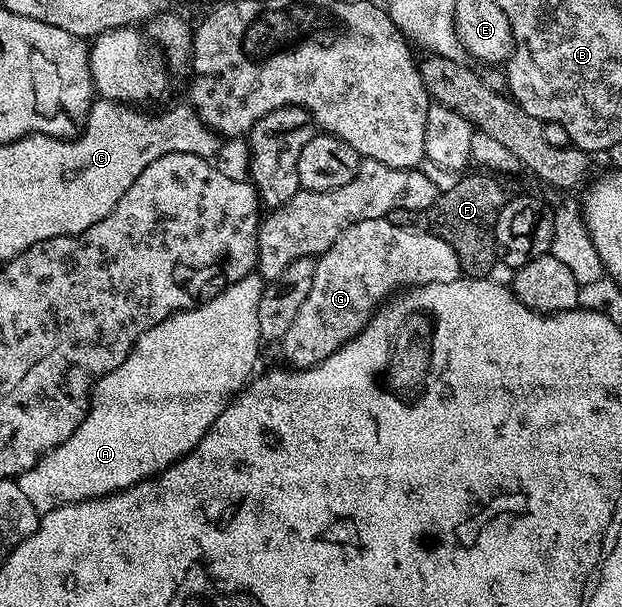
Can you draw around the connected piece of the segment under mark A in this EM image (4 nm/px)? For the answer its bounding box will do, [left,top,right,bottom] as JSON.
[16,273,263,515]

